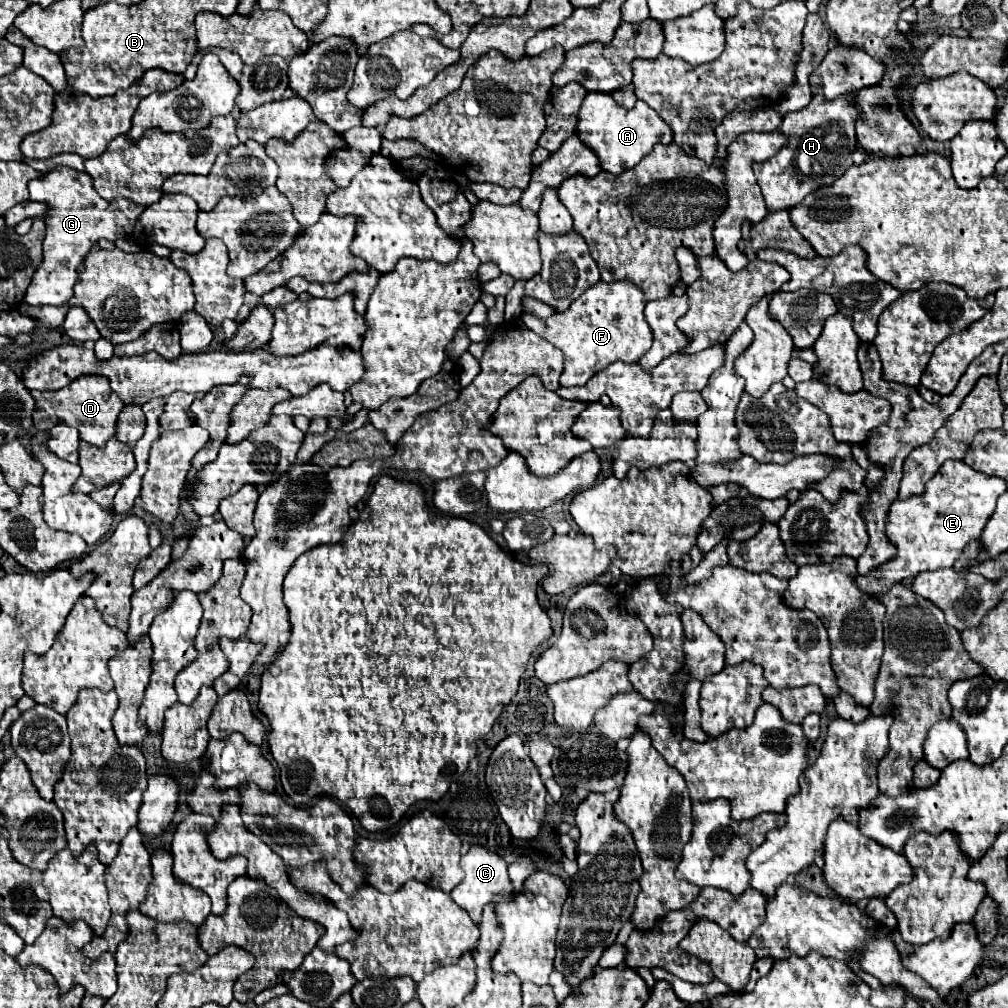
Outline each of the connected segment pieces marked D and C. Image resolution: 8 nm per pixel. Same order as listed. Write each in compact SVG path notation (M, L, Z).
M81 375L75 383L59 391L31 391L37 411L33 413L33 425L37 431L49 431L55 423L67 423L79 431L79 437L95 447L103 447L107 439L115 435L115 421L125 403L111 391L109 383L101 375Z
M471 845L467 849L467 853L461 857L461 869L465 871L465 879L451 891L451 897L459 907L463 907L471 915L475 925L481 925L483 907L487 903L491 903L495 895L511 895L513 893L513 885L511 885L509 873L507 873L507 863L503 861L501 855L487 849L485 845Z

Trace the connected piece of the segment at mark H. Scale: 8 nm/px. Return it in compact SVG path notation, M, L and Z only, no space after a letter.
M823 91L815 93L805 109L785 115L781 131L787 135L789 143L773 159L753 167L771 213L801 203L805 195L817 191L819 187L831 185L853 165L857 119L859 111L855 109L855 93L843 93L829 101Z

